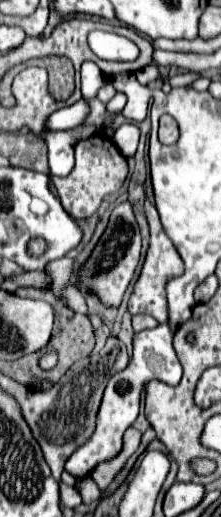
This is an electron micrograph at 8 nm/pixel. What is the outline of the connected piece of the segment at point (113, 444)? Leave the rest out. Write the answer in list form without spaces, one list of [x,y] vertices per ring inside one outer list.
[[[159,324],[151,330],[141,330],[135,334],[135,338],[133,338],[133,360],[125,370],[111,376],[111,380],[105,388],[99,412],[97,412],[95,432],[65,462],[65,470],[71,476],[75,476],[77,480],[85,478],[93,472],[93,468],[97,464],[109,462],[111,458],[115,458],[121,452],[123,434],[135,422],[135,418],[139,414],[141,388],[153,378],[159,378],[165,384],[177,384],[181,380],[181,362],[175,354],[175,348],[173,348],[173,330],[169,324]]]

